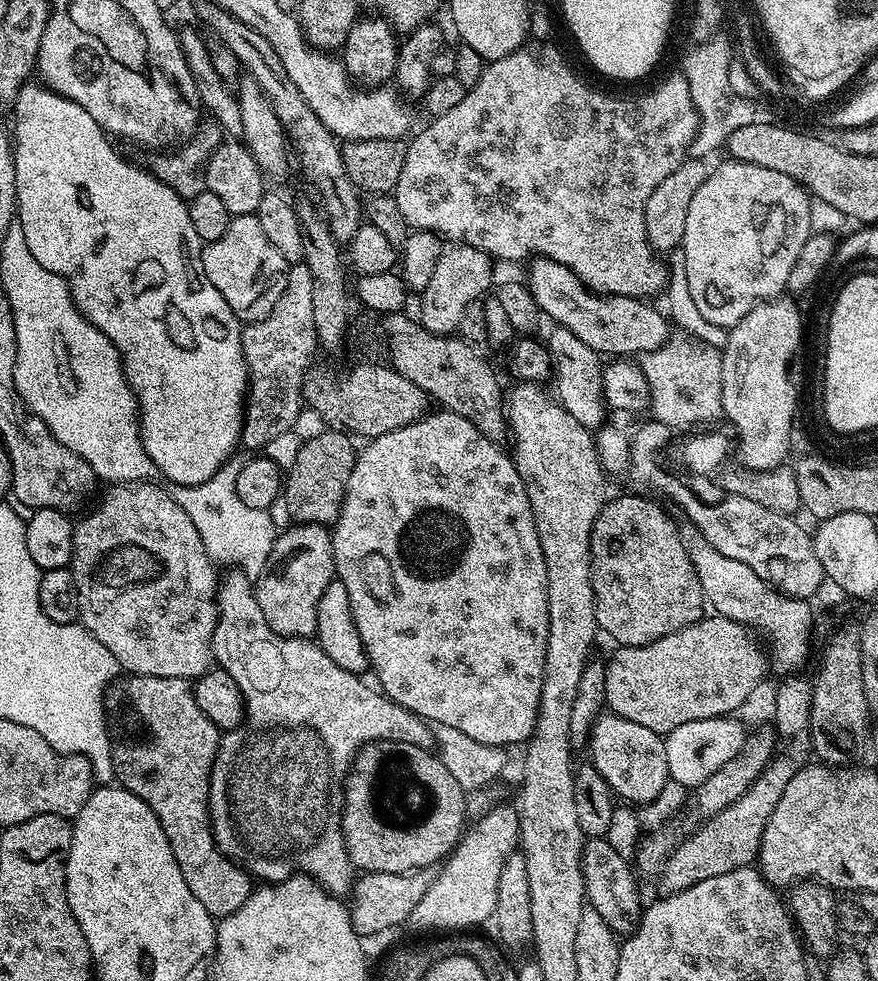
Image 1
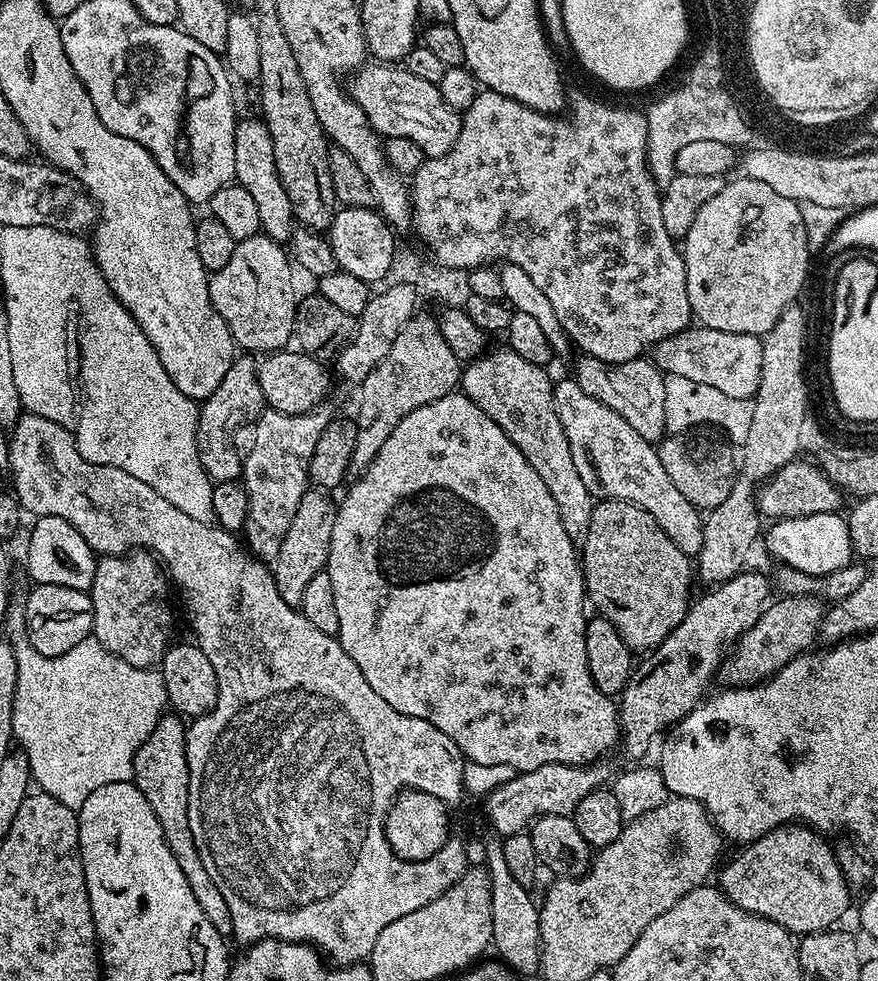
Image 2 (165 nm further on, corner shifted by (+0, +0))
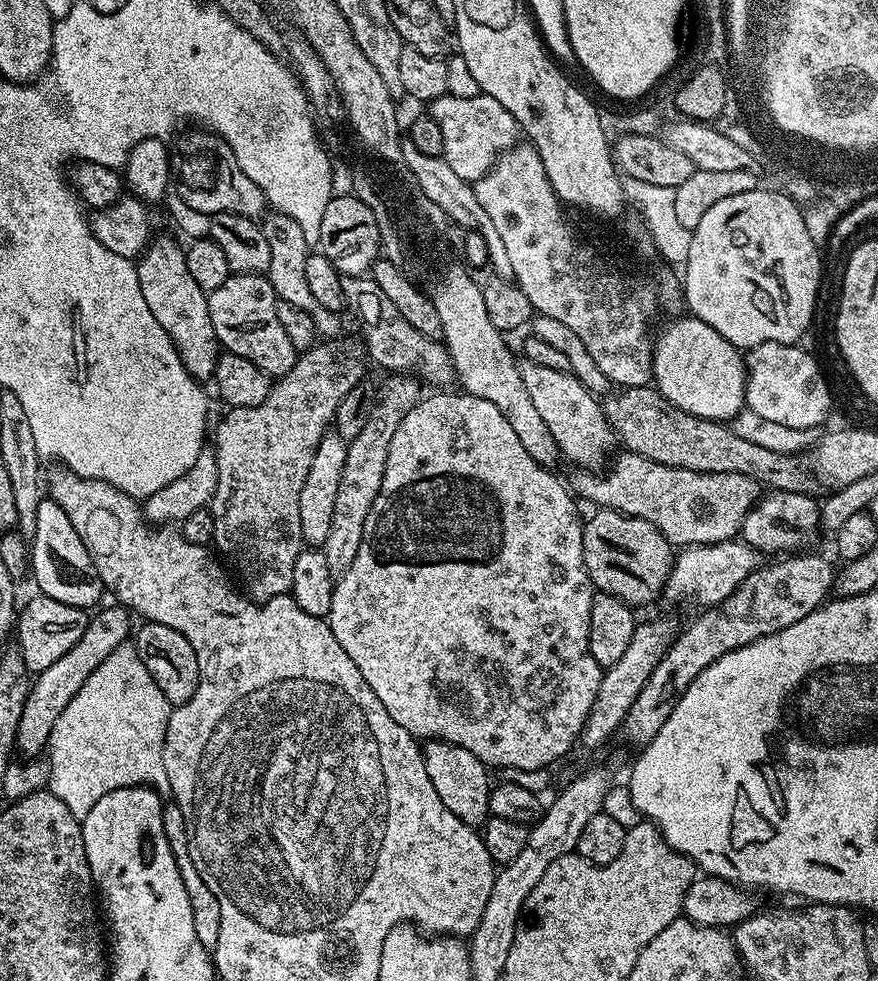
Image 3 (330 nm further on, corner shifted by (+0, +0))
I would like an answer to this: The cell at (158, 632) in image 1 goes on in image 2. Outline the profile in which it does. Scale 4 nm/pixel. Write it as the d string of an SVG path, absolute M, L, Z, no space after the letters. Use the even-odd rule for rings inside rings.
M129 550L122 556L100 556L96 561L94 580L90 589L92 597L92 636L103 648L110 650L110 654L122 658L122 662L130 662L130 666L152 668L159 665L161 658L164 657L164 651L170 647L174 640L174 637L172 637L172 604L168 601L168 588L170 589L170 580L166 575L165 569L162 567L160 561L147 550Z

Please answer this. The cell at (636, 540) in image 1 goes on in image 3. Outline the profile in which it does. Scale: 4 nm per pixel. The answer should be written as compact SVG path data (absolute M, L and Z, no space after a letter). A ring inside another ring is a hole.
M601 508L593 513L592 517L587 517L582 538L584 565L588 571L588 577L592 579L593 589L596 592L610 594L633 606L648 604L651 600L656 599L659 601L668 575L672 572L674 545L662 535L658 526L650 526L650 522L646 522L642 518L613 512L610 508Z

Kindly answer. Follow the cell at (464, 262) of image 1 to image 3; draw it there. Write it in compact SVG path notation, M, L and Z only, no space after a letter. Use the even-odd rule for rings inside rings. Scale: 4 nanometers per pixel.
M392 374L387 379L384 385L379 385L376 405L374 410L370 410L370 418L366 418L366 427L358 433L358 438L348 441L346 466L342 466L342 479L338 485L330 521L330 534L326 534L326 542L322 545L330 574L334 578L350 570L350 562L354 562L358 555L358 546L362 546L366 514L370 514L370 506L374 506L378 490L382 490L382 474L386 474L386 454L390 454L390 438L394 438L394 430L402 426L402 418L406 418L406 414L410 414L410 410L414 410L414 406L418 406L422 399L422 384L417 377L411 374Z

